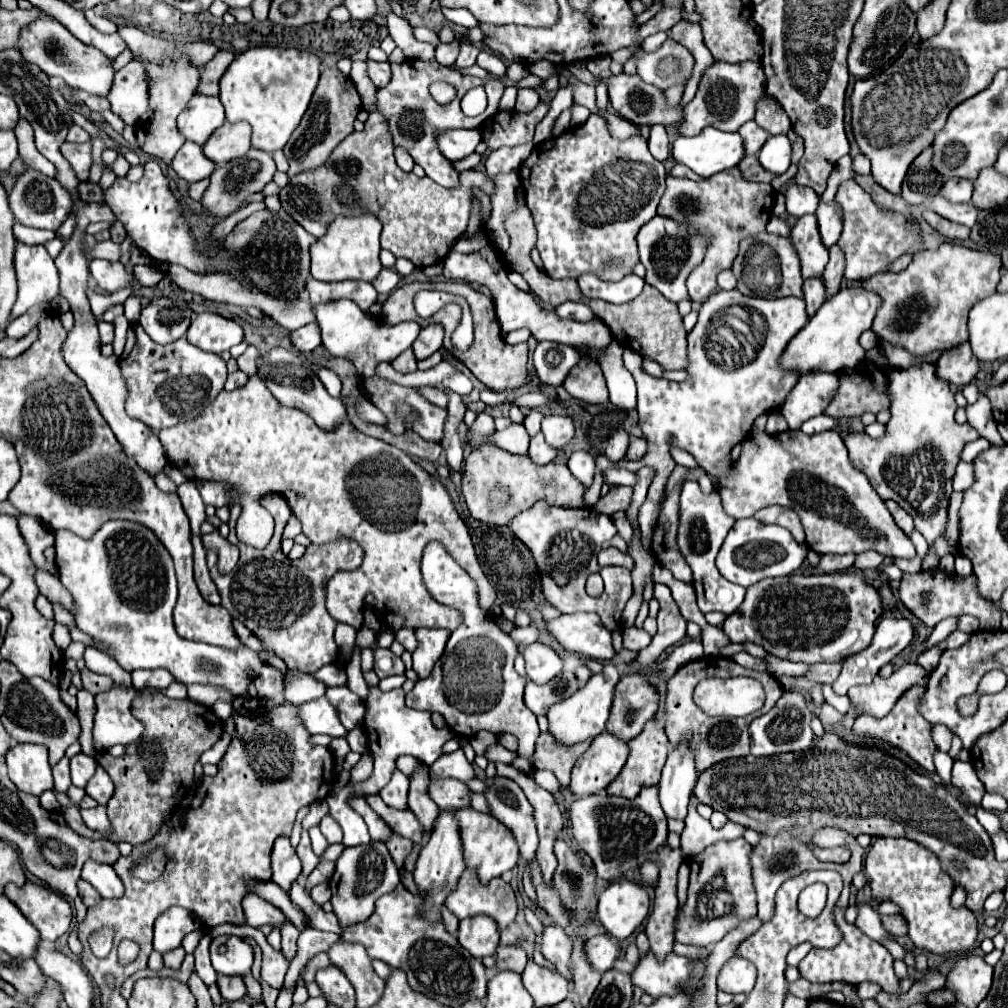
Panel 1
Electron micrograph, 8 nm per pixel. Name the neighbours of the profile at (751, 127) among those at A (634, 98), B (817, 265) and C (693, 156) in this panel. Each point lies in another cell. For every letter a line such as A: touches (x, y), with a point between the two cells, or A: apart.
A: apart
B: apart
C: touches (742, 141)

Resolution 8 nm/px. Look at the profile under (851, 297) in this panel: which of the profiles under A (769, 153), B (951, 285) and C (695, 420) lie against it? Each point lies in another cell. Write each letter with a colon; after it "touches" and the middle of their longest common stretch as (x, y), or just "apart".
A: apart
B: touches (876, 293)
C: touches (786, 348)

